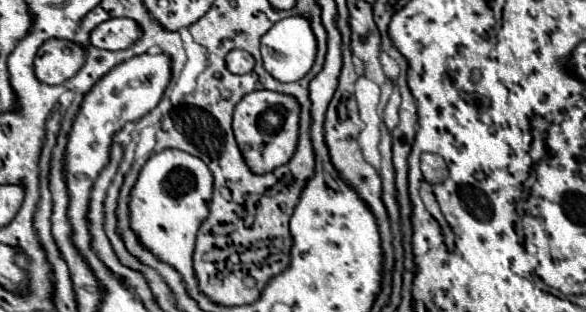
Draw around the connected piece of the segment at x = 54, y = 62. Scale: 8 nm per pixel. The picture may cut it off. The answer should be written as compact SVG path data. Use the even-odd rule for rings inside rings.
M50 39L36 55L36 79L46 85L60 85L84 65L84 49L72 41Z

